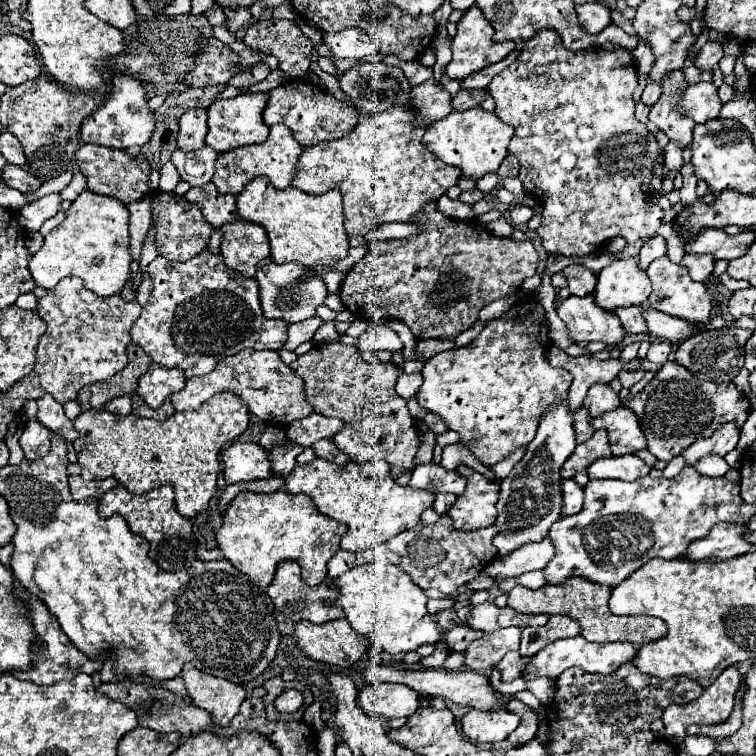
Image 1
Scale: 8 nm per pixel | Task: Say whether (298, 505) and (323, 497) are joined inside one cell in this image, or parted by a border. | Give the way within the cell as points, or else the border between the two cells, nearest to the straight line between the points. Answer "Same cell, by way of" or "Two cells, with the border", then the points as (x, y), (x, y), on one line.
Two cells, with the border (283, 489), (293, 495), (307, 494), (322, 514), (348, 526), (348, 531), (341, 537), (340, 549)

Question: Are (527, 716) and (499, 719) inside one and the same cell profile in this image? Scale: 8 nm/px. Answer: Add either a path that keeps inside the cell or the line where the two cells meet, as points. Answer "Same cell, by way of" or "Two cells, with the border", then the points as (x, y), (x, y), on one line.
Two cells, with the border (505, 707), (505, 709), (511, 711), (512, 714), (517, 714), (520, 717), (520, 725), (506, 739)

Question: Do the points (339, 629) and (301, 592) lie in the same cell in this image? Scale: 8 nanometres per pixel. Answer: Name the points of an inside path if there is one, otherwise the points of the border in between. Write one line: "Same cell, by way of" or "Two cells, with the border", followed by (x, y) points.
Two cells, with the border (291, 635), (294, 626), (300, 620), (309, 620), (314, 624), (325, 624), (326, 622), (330, 622), (330, 620), (337, 620), (345, 617)

